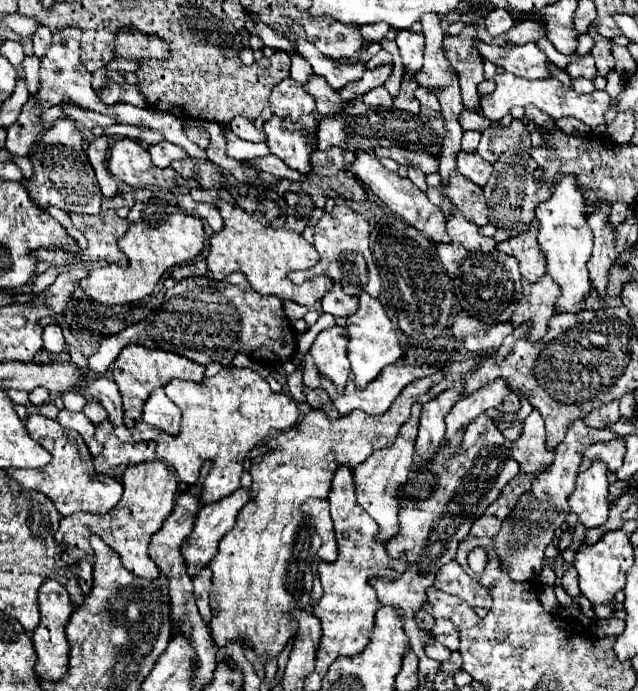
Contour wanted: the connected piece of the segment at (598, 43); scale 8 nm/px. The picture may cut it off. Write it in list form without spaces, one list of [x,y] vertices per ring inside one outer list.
[[[597,32],[591,34],[593,36],[593,50],[591,50],[591,56],[595,58],[595,64],[597,64],[597,72],[601,76],[607,76],[607,72],[611,72],[615,68],[613,64],[613,56],[611,56],[611,40],[607,38],[601,38]]]

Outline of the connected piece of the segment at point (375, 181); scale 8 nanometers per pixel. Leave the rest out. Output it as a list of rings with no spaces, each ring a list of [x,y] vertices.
[[[355,150],[355,162],[347,170],[355,178],[359,178],[365,186],[369,186],[373,190],[373,194],[377,194],[397,216],[401,216],[413,228],[427,234],[435,242],[449,242],[451,240],[447,230],[445,230],[445,216],[443,216],[441,208],[433,206],[429,202],[429,198],[425,196],[425,192],[421,192],[409,178],[401,178],[397,172],[389,172],[377,156],[373,156],[369,152],[363,152],[363,150]]]

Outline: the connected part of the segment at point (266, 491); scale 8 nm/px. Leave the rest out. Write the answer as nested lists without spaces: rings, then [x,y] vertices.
[[[431,376],[411,382],[397,396],[391,408],[381,416],[365,416],[361,412],[351,412],[347,416],[331,420],[325,410],[309,410],[299,424],[269,440],[269,452],[265,456],[251,460],[251,500],[241,508],[233,530],[227,532],[227,536],[219,542],[219,552],[209,564],[209,568],[213,570],[211,608],[215,610],[215,616],[211,618],[211,630],[215,648],[219,650],[219,654],[223,654],[223,658],[227,658],[227,654],[223,652],[227,642],[239,642],[243,648],[253,650],[261,664],[265,664],[267,660],[277,658],[287,646],[287,642],[297,634],[297,624],[289,620],[287,612],[291,608],[305,608],[311,602],[311,564],[321,548],[321,538],[315,532],[315,526],[311,524],[309,516],[305,516],[305,512],[299,508],[299,504],[303,504],[307,498],[329,496],[333,474],[341,464],[357,468],[375,450],[391,444],[399,428],[409,418],[411,406],[419,402],[419,396],[427,394],[431,386]]]

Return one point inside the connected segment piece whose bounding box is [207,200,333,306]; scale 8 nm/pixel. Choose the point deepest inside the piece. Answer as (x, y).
(265, 255)

